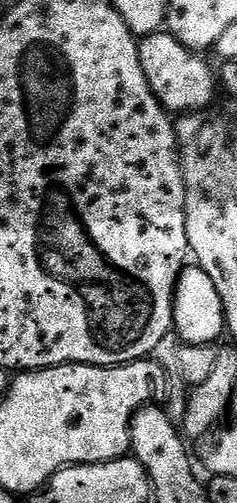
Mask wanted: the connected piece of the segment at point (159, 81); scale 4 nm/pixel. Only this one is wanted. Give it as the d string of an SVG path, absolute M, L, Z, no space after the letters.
M159 32L149 34L144 39L141 39L138 44L140 52L140 64L144 68L144 76L148 76L148 84L152 88L152 92L161 100L162 105L167 111L175 112L202 112L207 109L206 106L214 98L214 82L216 86L216 74L210 71L210 66L205 62L205 57L199 56L195 51L188 49L186 46L181 46L177 38L169 32Z

